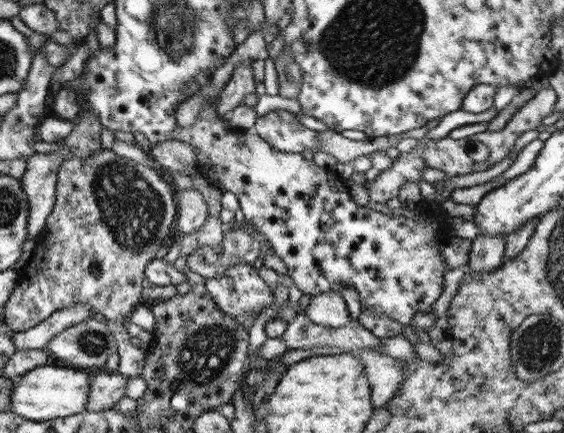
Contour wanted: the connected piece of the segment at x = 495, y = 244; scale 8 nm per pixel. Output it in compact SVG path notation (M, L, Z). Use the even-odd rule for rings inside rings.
M478 235L470 244L468 267L471 276L482 276L483 273L500 268L504 249L504 235Z

